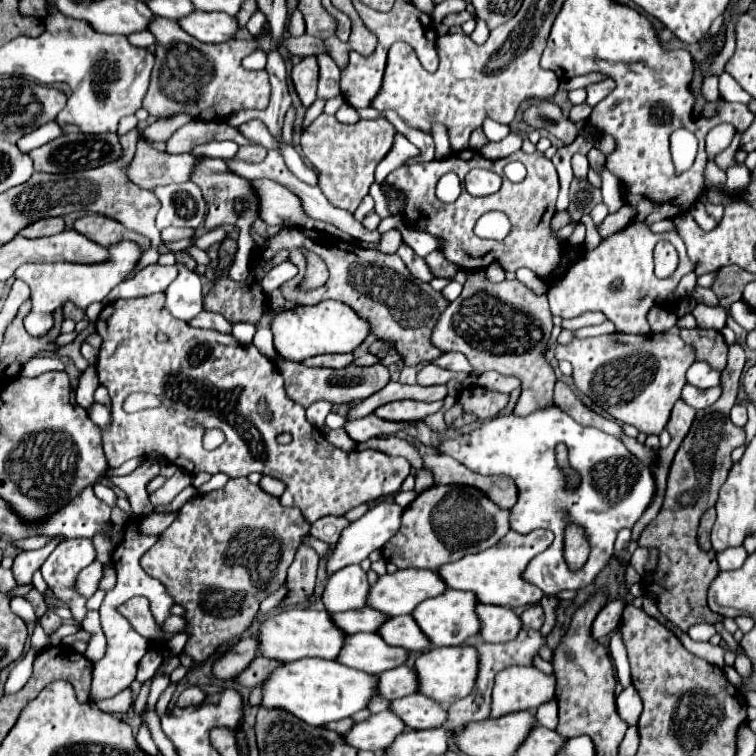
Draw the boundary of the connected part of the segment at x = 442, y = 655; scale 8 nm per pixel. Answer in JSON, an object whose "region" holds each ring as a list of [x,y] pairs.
{"region":[[[456,646],[456,648],[432,648],[422,654],[414,668],[418,670],[418,680],[422,682],[422,694],[436,698],[440,704],[452,704],[460,698],[466,698],[478,678],[478,650],[474,646]]]}

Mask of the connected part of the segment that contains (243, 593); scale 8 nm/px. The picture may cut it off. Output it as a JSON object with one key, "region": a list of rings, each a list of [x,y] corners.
{"region":[[[232,478],[224,488],[182,506],[172,526],[164,530],[160,540],[140,560],[142,568],[170,590],[176,604],[186,608],[186,632],[190,632],[190,640],[182,652],[194,662],[204,662],[222,644],[246,632],[258,614],[260,602],[286,582],[286,570],[294,562],[298,546],[308,532],[310,524],[298,508],[284,508],[278,498],[268,496],[258,484],[250,484],[246,478]]]}

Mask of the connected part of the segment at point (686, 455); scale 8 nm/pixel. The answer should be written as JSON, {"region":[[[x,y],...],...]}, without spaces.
{"region":[[[738,342],[728,344],[728,364],[722,370],[720,386],[722,396],[712,406],[698,410],[690,432],[682,440],[668,474],[668,488],[664,506],[658,516],[640,534],[640,546],[654,546],[660,550],[658,568],[642,578],[644,594],[654,594],[660,612],[676,624],[682,632],[688,632],[696,624],[716,624],[724,616],[714,614],[708,608],[706,594],[712,580],[720,574],[716,552],[702,552],[696,544],[696,530],[706,510],[716,506],[718,492],[730,472],[730,454],[736,446],[744,444],[744,428],[732,424],[730,408],[736,404],[740,376],[746,363],[744,348]]]}

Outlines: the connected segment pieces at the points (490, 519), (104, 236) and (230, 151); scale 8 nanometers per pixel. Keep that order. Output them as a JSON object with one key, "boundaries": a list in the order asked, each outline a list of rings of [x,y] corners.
{"boundaries":[[[[434,484],[404,510],[402,526],[382,548],[386,562],[398,568],[430,568],[438,570],[448,562],[456,562],[466,554],[482,552],[510,530],[510,510],[496,506],[482,490],[474,486],[442,486]]],[[[86,214],[74,222],[74,228],[78,228],[80,234],[84,234],[86,238],[90,238],[102,246],[108,246],[110,242],[118,242],[122,238],[132,238],[134,242],[138,242],[144,248],[150,246],[150,240],[146,236],[142,236],[134,230],[128,230],[114,218],[106,218],[102,214]]],[[[224,140],[224,142],[210,142],[206,146],[200,146],[198,152],[210,156],[210,158],[232,158],[238,151],[239,146],[230,142],[230,140]]]]}

